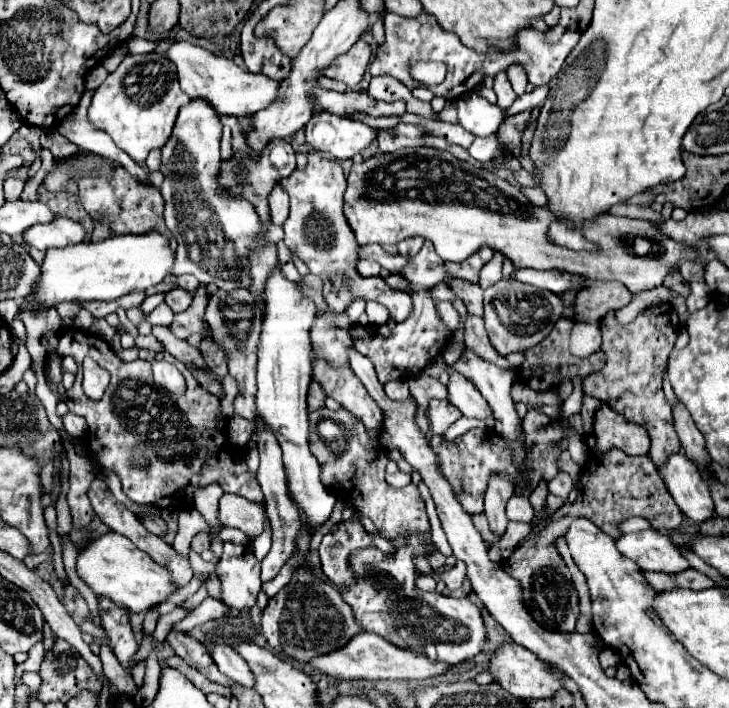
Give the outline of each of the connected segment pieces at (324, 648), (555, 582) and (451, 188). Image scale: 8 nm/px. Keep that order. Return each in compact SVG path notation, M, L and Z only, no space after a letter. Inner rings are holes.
M299 568L293 574L291 582L277 596L269 598L261 626L273 650L301 662L309 662L315 656L335 652L335 648L343 648L343 644L347 644L347 640L351 640L355 632L363 630L359 628L359 624L355 624L351 606L343 600L341 592L335 586L329 586L323 580L315 578L305 568Z
M555 520L547 522L545 530L523 540L521 546L515 548L515 552L511 554L511 560L505 564L507 574L523 584L525 588L523 600L531 616L545 628L551 628L557 632L573 632L575 620L579 614L579 598L571 582L571 572L567 570L563 558L555 548L555 540L563 536L565 530L567 528L561 528L561 524L555 524Z
M403 148L393 154L377 154L363 164L355 164L349 174L349 186L343 196L343 212L347 224L351 226L359 244L397 244L409 236L423 236L435 244L437 254L443 260L461 262L481 246L491 246L495 252L503 252L517 268L537 268L537 270L565 270L571 274L585 276L589 280L619 280L633 294L643 290L653 290L663 286L663 280L671 270L679 270L679 260L697 260L697 248L689 244L679 244L669 236L663 236L653 222L619 218L619 216L599 216L593 222L583 226L585 238L599 246L597 252L573 252L561 246L555 246L547 240L547 228L555 216L547 208L531 206L521 194L519 186L509 184L507 180L497 178L489 170L475 168L473 164L461 162L449 152L437 148ZM635 238L647 238L651 250L645 256L639 256L633 248Z

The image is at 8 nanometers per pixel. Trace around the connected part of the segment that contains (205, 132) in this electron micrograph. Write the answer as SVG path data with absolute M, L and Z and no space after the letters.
M191 100L181 108L173 134L161 148L163 184L161 194L165 198L165 224L173 232L177 242L177 260L173 274L193 274L201 284L215 284L221 290L249 288L249 250L255 238L277 244L283 240L283 228L269 224L263 230L261 218L247 200L231 196L231 190L223 188L217 180L221 172L221 120L215 110L203 100Z

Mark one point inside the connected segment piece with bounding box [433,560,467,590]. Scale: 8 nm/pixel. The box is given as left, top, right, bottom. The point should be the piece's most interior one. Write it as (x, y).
(453, 579)

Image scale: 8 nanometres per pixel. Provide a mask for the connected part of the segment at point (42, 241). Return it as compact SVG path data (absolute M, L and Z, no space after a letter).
M55 218L51 224L37 224L23 232L23 240L33 248L65 248L71 244L85 242L89 236L81 222L71 218Z

